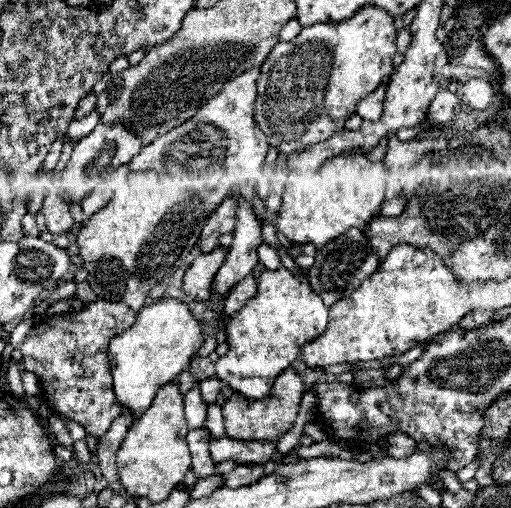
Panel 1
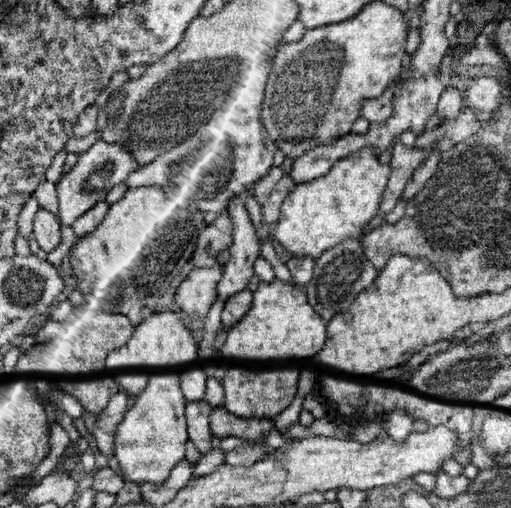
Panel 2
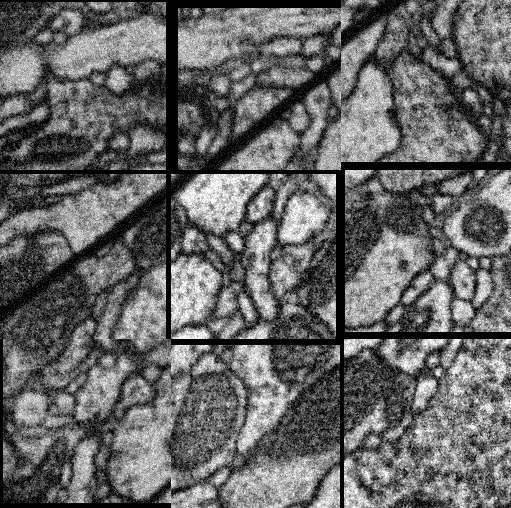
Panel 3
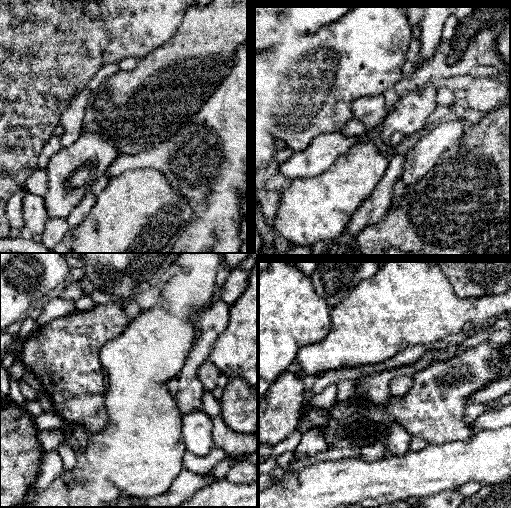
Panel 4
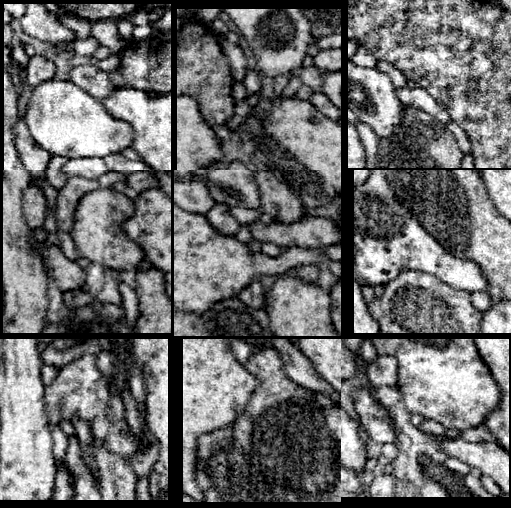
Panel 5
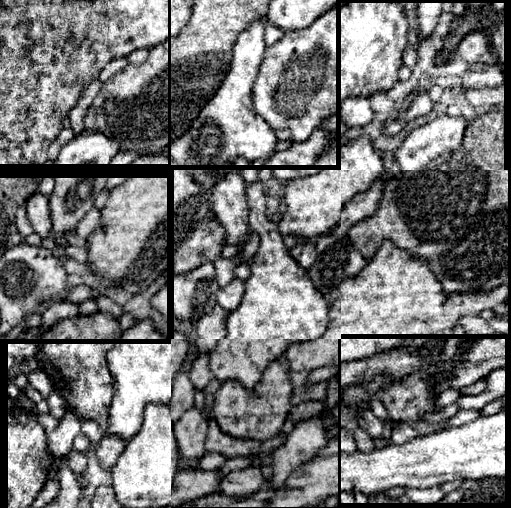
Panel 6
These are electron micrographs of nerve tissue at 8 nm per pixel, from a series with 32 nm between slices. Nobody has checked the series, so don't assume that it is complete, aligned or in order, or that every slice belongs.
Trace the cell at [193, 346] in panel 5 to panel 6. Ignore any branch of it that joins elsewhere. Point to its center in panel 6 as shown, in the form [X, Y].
[395, 300]

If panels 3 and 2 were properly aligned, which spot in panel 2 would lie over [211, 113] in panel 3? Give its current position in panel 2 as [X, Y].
[318, 390]

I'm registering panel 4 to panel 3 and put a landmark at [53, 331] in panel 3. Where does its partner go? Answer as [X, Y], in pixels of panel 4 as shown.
[446, 176]

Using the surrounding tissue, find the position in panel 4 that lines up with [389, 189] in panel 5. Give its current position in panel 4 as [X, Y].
[169, 145]

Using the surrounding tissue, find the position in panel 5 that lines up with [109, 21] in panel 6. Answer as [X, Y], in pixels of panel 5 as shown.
[506, 140]

